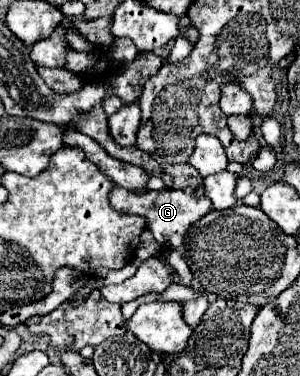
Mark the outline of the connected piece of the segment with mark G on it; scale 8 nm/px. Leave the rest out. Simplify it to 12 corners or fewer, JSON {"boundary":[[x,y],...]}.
{"boundary":[[179,189],[111,191],[119,211],[143,215],[157,243],[173,249],[213,211],[209,197]]}

